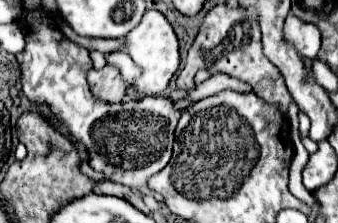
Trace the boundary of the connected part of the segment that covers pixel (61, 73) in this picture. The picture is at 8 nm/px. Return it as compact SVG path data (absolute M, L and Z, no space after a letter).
M45 20L27 32L27 46L17 54L21 68L21 92L33 102L47 106L57 120L69 128L89 154L89 164L109 180L133 190L147 190L147 178L163 170L171 158L175 126L181 116L169 98L151 96L137 102L103 104L95 100L87 84L87 72L93 68L89 52L63 36L63 32Z

